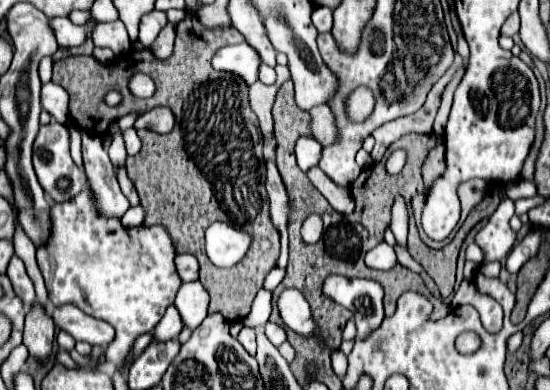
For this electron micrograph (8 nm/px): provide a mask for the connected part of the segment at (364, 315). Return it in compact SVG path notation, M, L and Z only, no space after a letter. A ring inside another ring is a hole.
M329 275L323 281L323 295L353 313L357 339L367 339L383 321L383 291L375 281Z

